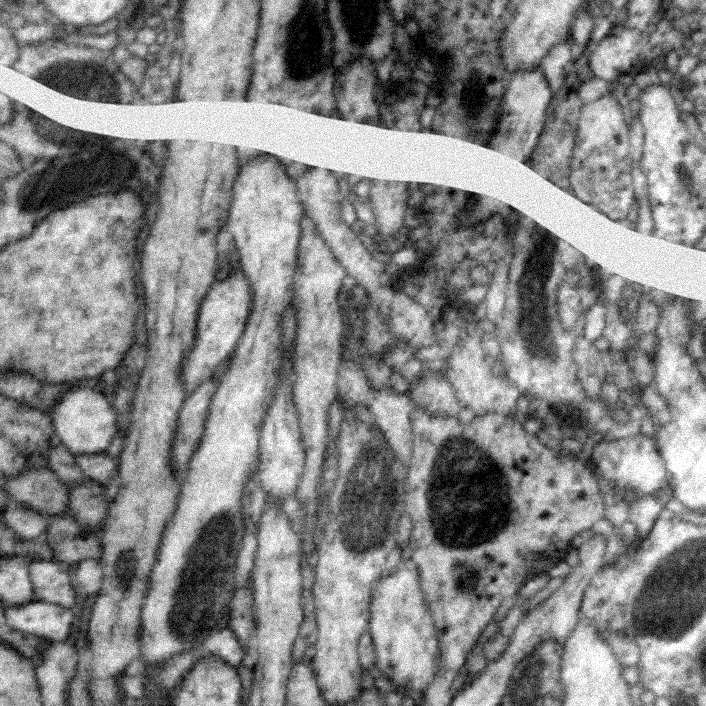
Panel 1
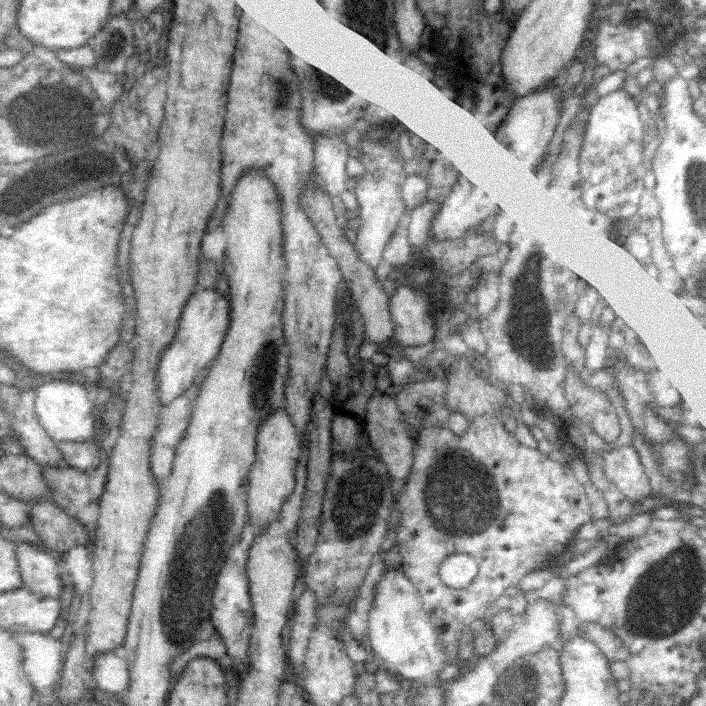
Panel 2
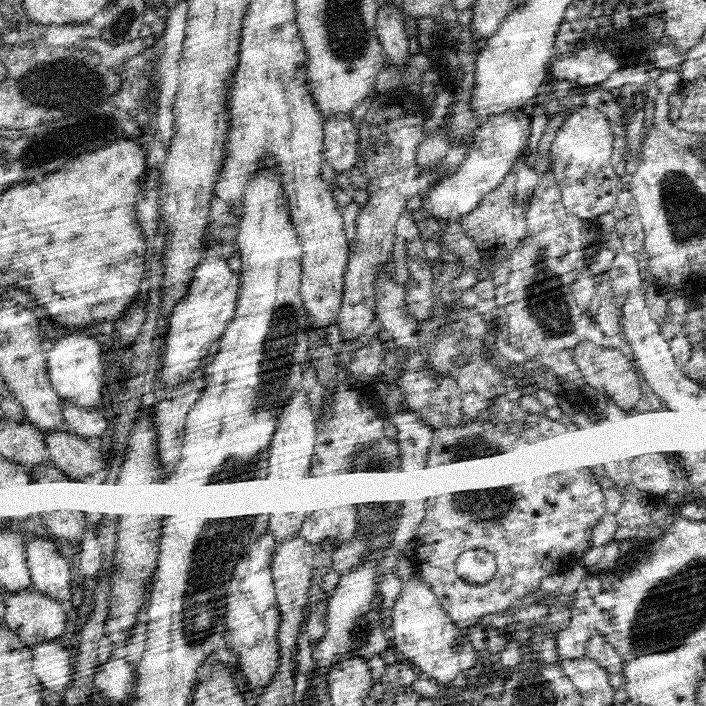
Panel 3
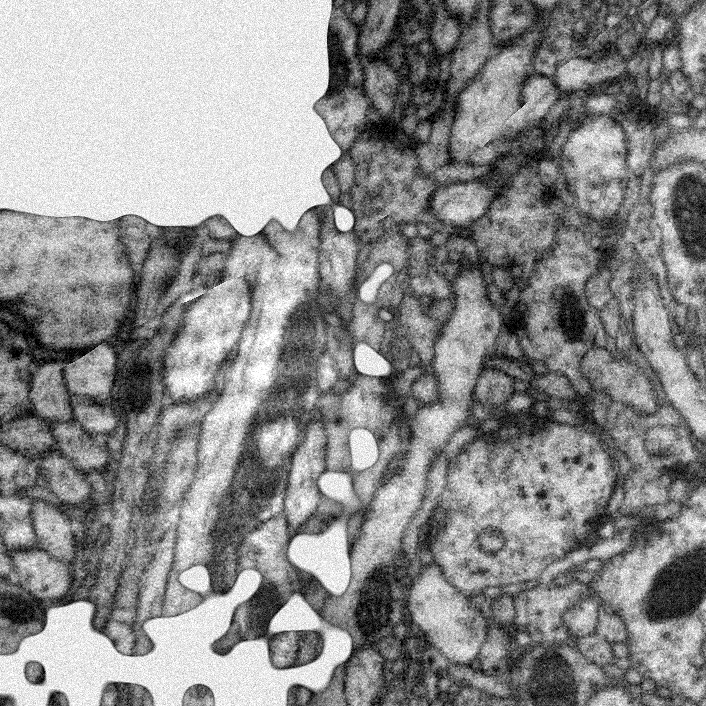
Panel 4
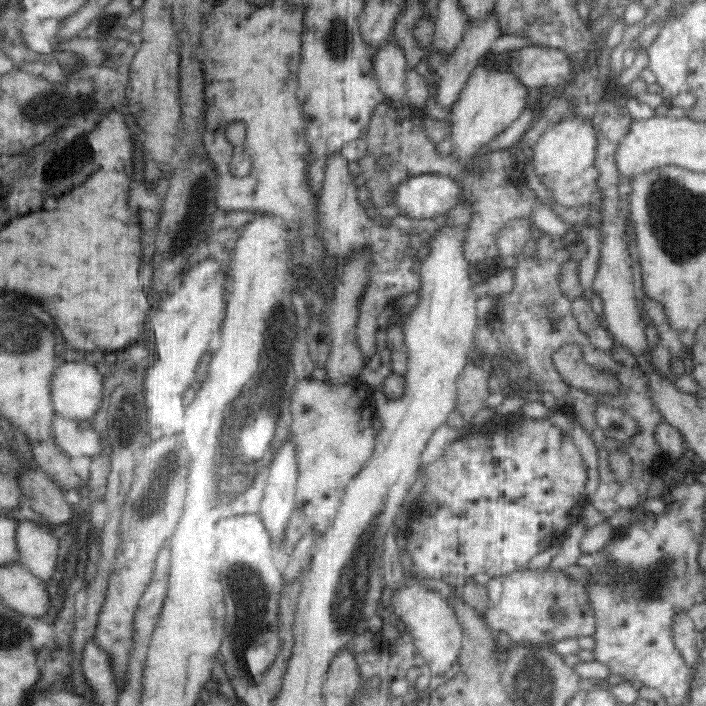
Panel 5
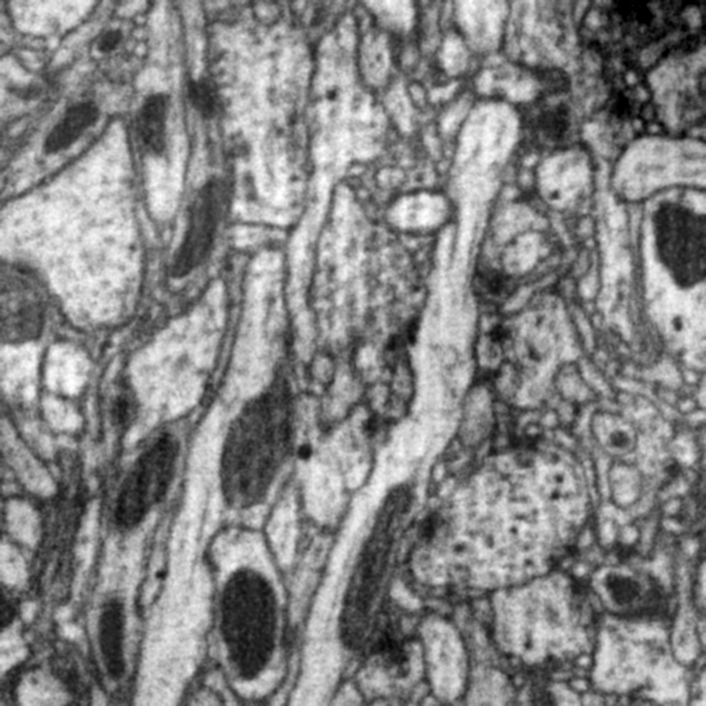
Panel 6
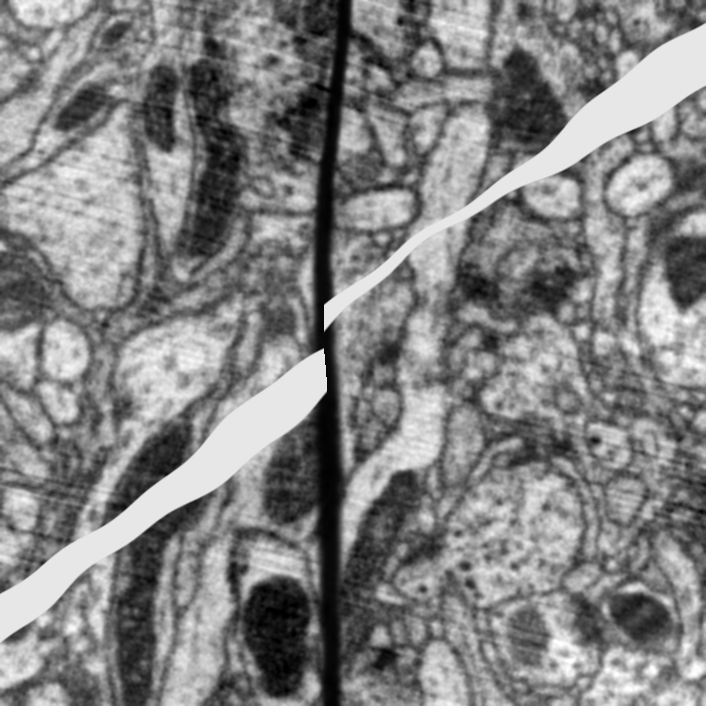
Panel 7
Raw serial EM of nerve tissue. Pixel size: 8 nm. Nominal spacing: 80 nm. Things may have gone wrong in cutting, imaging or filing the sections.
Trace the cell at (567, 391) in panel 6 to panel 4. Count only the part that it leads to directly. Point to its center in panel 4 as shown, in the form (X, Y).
(607, 375)

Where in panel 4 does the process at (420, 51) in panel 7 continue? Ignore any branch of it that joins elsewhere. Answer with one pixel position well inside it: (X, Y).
(445, 32)

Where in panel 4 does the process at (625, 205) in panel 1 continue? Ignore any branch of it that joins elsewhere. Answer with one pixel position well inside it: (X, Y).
(594, 160)

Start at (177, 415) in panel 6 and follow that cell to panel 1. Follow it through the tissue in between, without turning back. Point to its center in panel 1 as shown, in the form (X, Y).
(222, 320)

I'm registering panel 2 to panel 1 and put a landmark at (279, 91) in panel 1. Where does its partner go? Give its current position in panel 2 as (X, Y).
(256, 132)

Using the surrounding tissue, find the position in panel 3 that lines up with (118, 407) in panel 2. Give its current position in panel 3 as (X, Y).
(135, 373)

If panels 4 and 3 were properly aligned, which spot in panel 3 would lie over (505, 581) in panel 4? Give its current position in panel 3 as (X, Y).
(491, 606)

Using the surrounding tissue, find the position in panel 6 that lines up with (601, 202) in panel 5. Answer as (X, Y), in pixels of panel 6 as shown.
(607, 219)

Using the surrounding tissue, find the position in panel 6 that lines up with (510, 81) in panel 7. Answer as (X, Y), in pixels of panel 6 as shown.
(530, 87)

